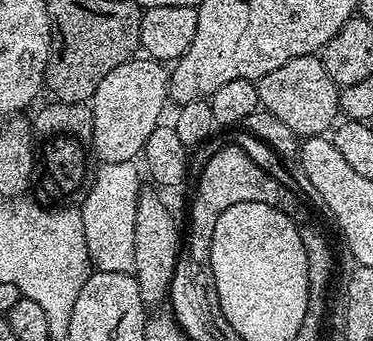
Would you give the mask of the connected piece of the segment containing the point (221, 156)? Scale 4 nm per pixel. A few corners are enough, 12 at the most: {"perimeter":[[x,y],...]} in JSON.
{"perimeter":[[239,145],[203,165],[185,240],[211,265],[217,219],[237,203],[261,201],[266,173]]}

